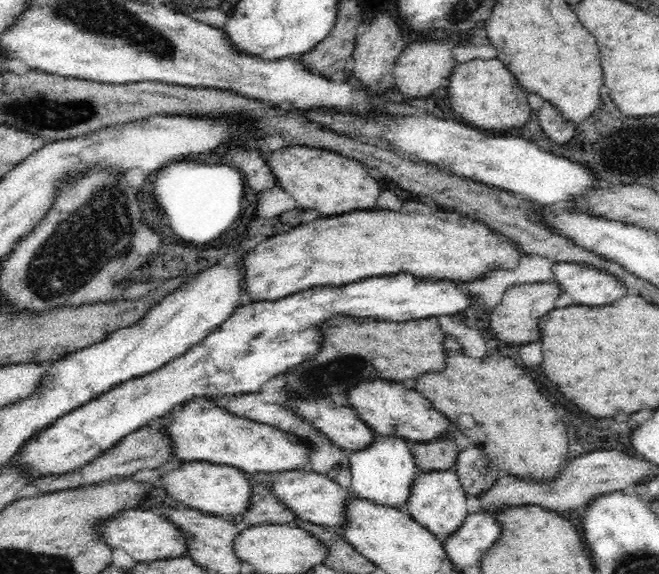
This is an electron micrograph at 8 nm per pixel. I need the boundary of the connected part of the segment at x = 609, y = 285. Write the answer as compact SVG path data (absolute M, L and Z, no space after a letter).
M555 263L552 274L556 277L560 292L568 294L573 304L604 306L614 304L630 293L614 275L580 263Z

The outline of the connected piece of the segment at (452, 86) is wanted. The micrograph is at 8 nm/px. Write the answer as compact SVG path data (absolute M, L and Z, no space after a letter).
M496 58L490 60L474 59L466 64L457 64L451 75L447 88L452 110L460 114L466 122L476 128L520 128L528 122L532 109L527 101L527 92L518 86L516 77L506 68L506 65Z

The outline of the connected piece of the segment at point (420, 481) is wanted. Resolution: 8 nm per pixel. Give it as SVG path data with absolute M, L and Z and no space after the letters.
M454 468L445 471L419 472L411 486L411 495L405 504L405 511L416 521L426 527L440 541L445 541L451 534L454 534L459 526L462 526L464 519L469 515L466 506L468 506L468 495L464 492L457 472Z

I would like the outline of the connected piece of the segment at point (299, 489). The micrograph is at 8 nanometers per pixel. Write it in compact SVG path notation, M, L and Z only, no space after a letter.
M300 469L265 472L264 474L249 473L248 476L252 484L263 483L269 486L271 493L298 519L333 529L344 527L347 524L346 502L351 493L347 489L340 488L338 482L330 476L314 471L305 472Z

